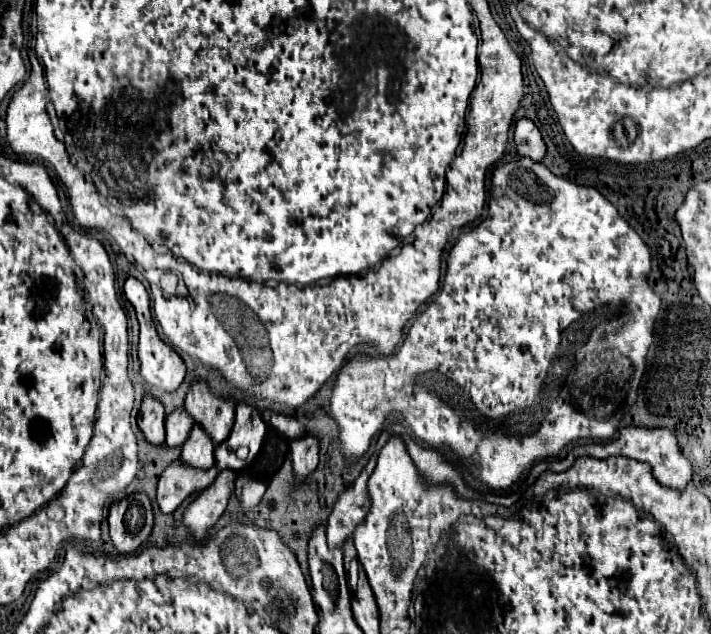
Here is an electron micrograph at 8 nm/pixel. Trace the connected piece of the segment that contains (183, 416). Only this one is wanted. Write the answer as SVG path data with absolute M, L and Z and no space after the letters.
M174 410L166 416L166 446L178 448L186 442L190 430L194 428L194 420L186 414L186 410Z

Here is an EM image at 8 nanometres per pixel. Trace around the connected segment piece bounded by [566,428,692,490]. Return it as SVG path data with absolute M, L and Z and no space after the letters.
M624 428L616 440L606 442L606 444L576 446L566 458L572 456L574 462L576 462L580 456L608 458L608 456L614 456L614 454L620 454L620 456L626 456L626 458L634 458L634 460L640 460L640 462L648 462L648 464L654 468L654 478L656 478L662 486L668 486L668 488L674 488L674 490L684 490L684 488L690 484L690 480L692 480L692 466L690 466L690 462L682 456L674 434L672 434L670 430L666 430L666 428L656 428L656 430Z

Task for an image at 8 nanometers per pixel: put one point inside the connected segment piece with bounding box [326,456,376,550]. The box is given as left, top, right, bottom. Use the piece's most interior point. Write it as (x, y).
(353, 506)

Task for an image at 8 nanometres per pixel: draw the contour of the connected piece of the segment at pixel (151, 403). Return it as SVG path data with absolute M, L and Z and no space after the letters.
M144 396L140 412L138 412L138 428L142 430L144 438L154 444L164 444L164 408L158 400Z

